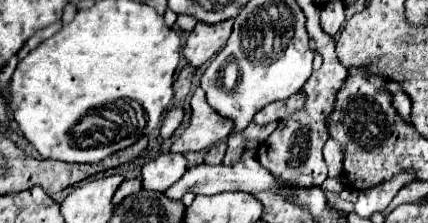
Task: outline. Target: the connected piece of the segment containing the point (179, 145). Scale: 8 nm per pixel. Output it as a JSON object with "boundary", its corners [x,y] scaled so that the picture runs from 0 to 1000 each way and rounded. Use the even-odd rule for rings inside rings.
{"boundary":[[[458,395],[449,448],[449,529],[435,592],[397,655],[402,682],[444,682],[444,673],[486,673],[519,619],[533,619],[542,592],[542,538],[519,538],[519,520],[481,457],[477,404]]]}

